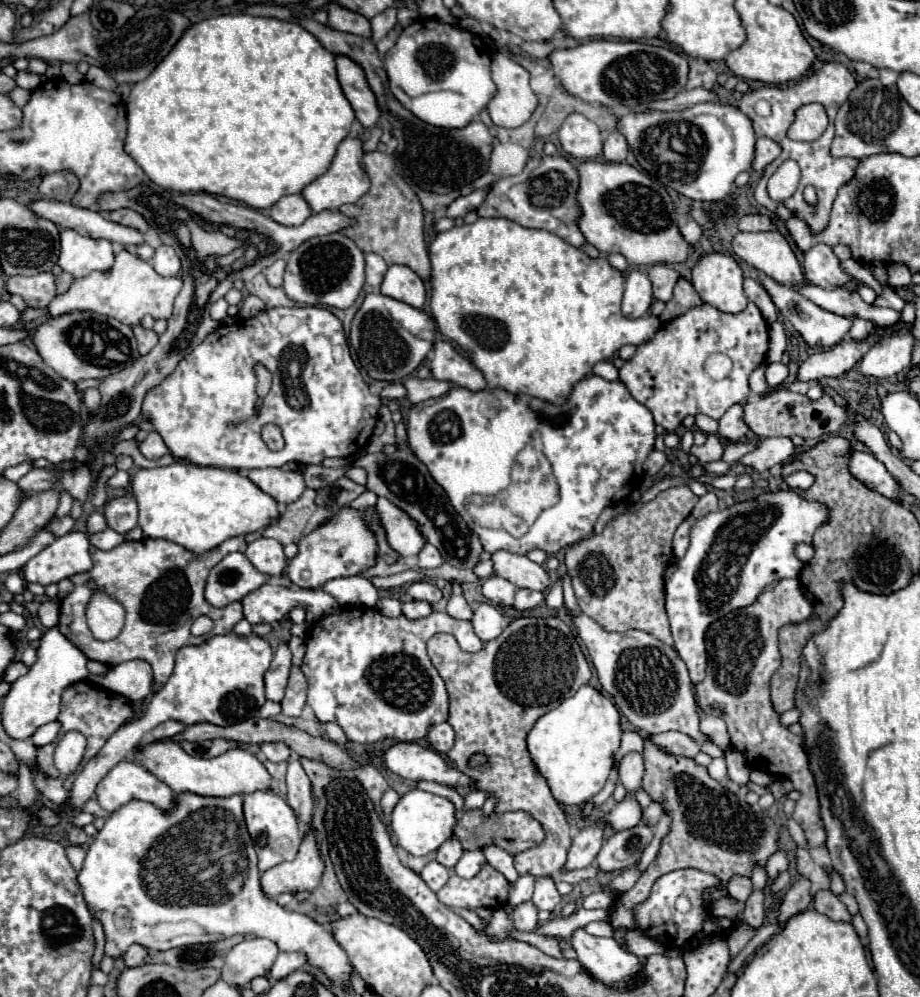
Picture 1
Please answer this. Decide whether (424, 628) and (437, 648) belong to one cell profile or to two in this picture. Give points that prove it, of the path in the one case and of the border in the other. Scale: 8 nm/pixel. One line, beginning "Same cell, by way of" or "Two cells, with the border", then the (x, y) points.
Two cells, with the border (440, 676), (436, 667), (432, 665), (430, 656), (427, 654), (428, 641), (438, 633), (448, 632), (454, 635), (458, 640), (459, 646), (465, 651)

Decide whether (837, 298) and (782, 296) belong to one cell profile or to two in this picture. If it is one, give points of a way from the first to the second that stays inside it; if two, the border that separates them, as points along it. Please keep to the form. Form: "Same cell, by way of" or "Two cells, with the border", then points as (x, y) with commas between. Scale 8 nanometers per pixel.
Two cells, with the border (797, 288), (806, 299), (813, 301), (825, 311), (830, 311), (830, 313), (835, 313), (851, 320)

